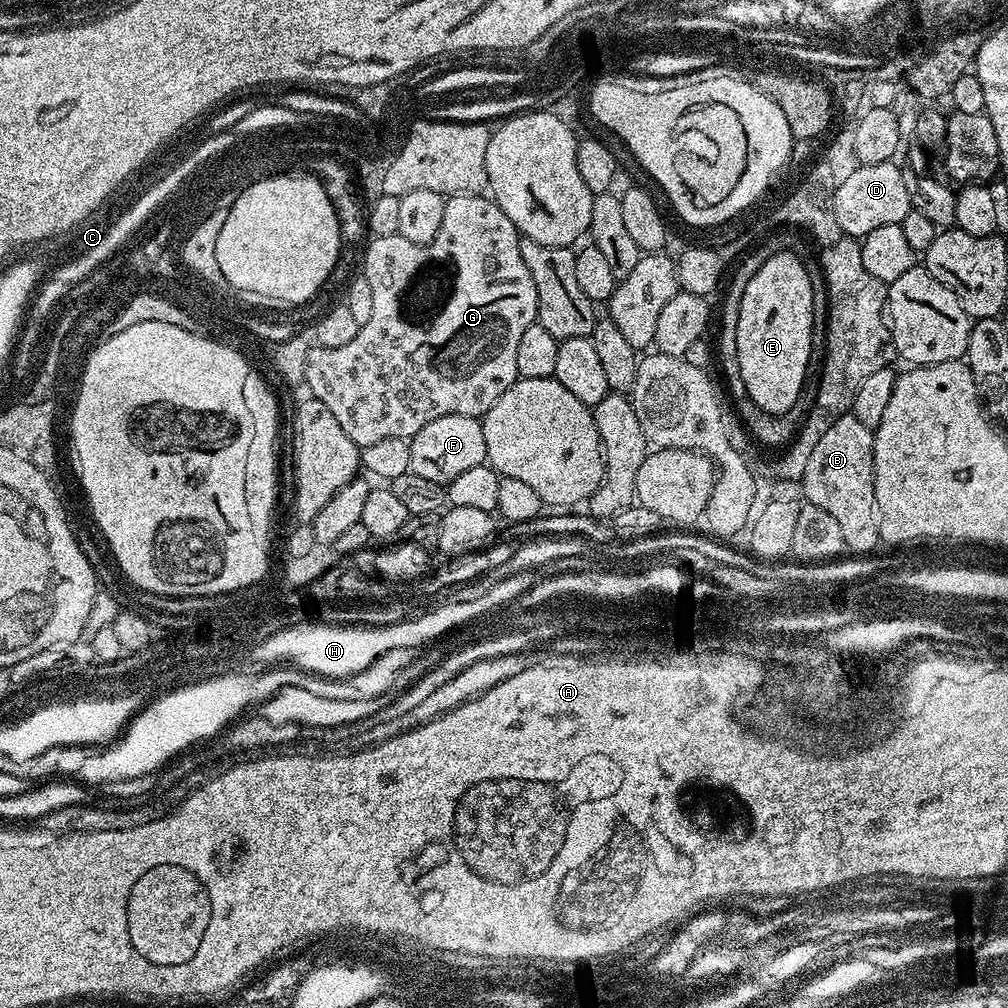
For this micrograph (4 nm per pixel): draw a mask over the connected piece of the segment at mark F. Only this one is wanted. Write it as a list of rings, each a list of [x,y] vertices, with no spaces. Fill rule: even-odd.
[[[450,414],[446,418],[434,418],[430,426],[422,426],[422,430],[418,430],[418,434],[410,441],[411,472],[445,486],[458,478],[458,474],[485,463],[487,459],[484,425],[475,416]]]

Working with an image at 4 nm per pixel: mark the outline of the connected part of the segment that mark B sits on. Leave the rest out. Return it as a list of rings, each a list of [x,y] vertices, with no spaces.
[[[854,415],[838,418],[838,422],[834,422],[834,426],[830,426],[826,435],[815,444],[804,474],[803,499],[814,506],[822,506],[822,510],[828,511],[836,519],[838,527],[842,529],[845,549],[852,554],[872,554],[882,544],[878,502],[874,494],[873,435],[873,429],[862,426],[862,422],[858,422]]]

